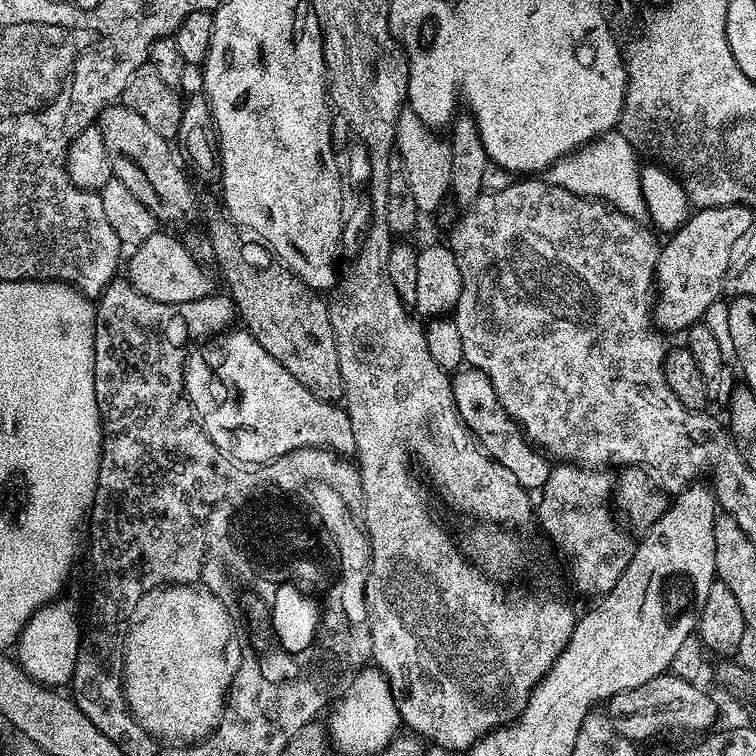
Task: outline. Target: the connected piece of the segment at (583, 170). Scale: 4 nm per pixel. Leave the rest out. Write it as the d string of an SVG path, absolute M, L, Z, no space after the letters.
M613 130L591 140L589 144L569 156L563 156L554 162L546 173L549 184L557 184L576 196L589 196L592 200L602 200L611 208L618 209L622 214L633 218L645 215L644 199L640 186L640 168L638 154L626 142L626 138L618 130Z

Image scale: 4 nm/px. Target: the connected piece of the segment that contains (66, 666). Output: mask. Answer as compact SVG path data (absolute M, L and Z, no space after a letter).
M57 599L34 613L14 645L14 659L20 665L20 669L31 680L45 686L64 686L71 681L74 662L80 649L82 624L80 628L80 620L76 617L76 604L72 600L64 599Z

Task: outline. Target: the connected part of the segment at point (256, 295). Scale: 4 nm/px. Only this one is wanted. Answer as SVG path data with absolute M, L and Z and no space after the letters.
M208 208L204 216L208 219L212 256L228 283L227 291L239 319L244 319L243 327L287 372L294 374L314 398L339 401L344 395L344 383L325 297L306 287L285 264L274 262L263 243L247 244L239 236L237 225L223 211Z

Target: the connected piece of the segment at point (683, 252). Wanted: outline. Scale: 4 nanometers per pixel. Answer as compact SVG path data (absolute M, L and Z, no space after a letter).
M745 204L702 208L693 211L688 221L663 241L656 267L658 295L654 300L654 323L661 333L687 333L692 325L707 317L704 315L711 310L712 303L724 292L724 275L726 266L730 266L732 247L753 222L753 209Z

